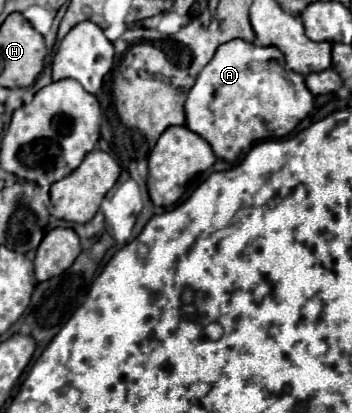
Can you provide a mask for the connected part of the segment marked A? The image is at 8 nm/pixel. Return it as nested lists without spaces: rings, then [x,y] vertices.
[[[230,40],[220,44],[214,58],[198,74],[196,84],[186,98],[186,126],[200,134],[214,150],[218,158],[226,162],[236,162],[244,152],[248,152],[252,142],[284,138],[290,134],[312,110],[314,96],[304,84],[304,76],[292,72],[286,66],[284,54],[276,46],[254,46],[244,40]]]

